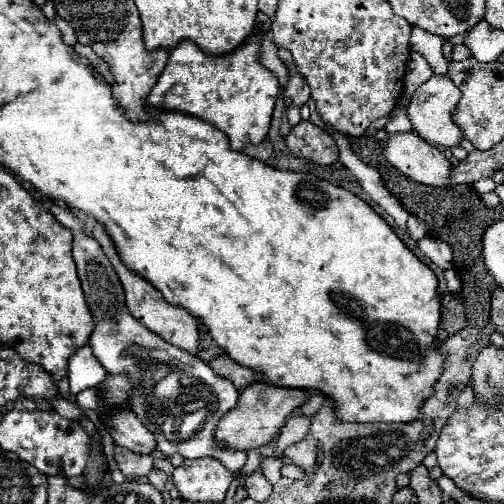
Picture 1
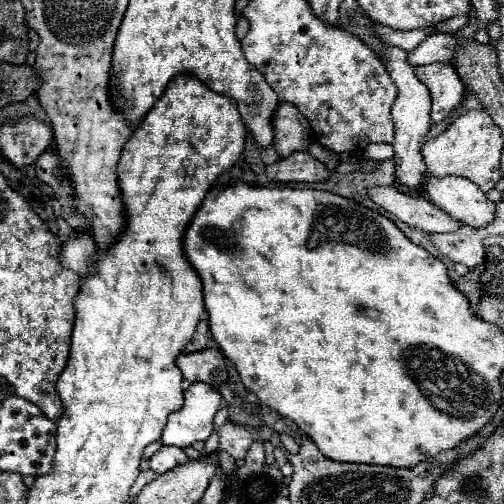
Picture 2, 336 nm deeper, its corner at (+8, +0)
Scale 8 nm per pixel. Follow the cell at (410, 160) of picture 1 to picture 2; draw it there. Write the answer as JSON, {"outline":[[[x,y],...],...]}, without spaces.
{"outline":[[[426,178],[426,194],[454,220],[472,228],[484,228],[496,218],[496,204],[486,198],[482,190],[468,178]]]}

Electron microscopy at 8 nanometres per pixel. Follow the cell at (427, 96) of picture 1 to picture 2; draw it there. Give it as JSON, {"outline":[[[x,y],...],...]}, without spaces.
{"outline":[[[436,62],[416,66],[416,78],[430,90],[432,124],[442,122],[464,98],[464,84],[452,64]]]}

